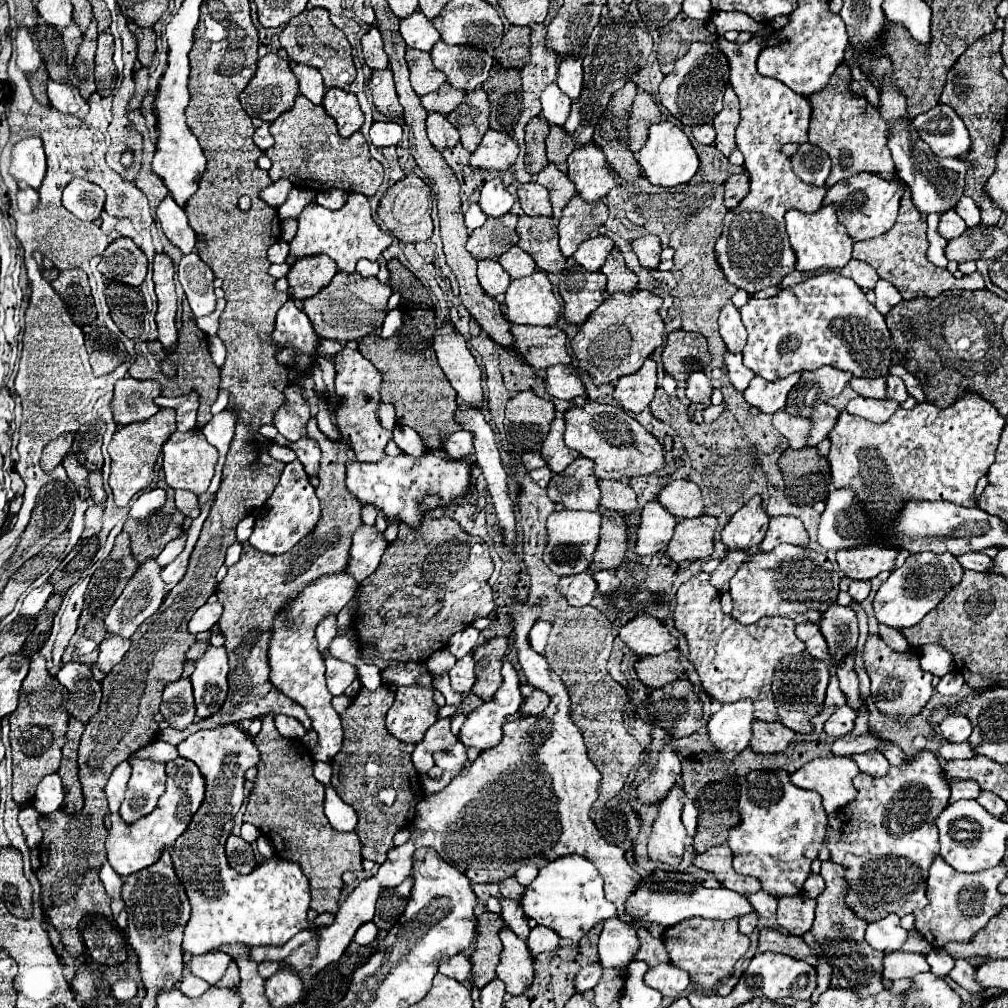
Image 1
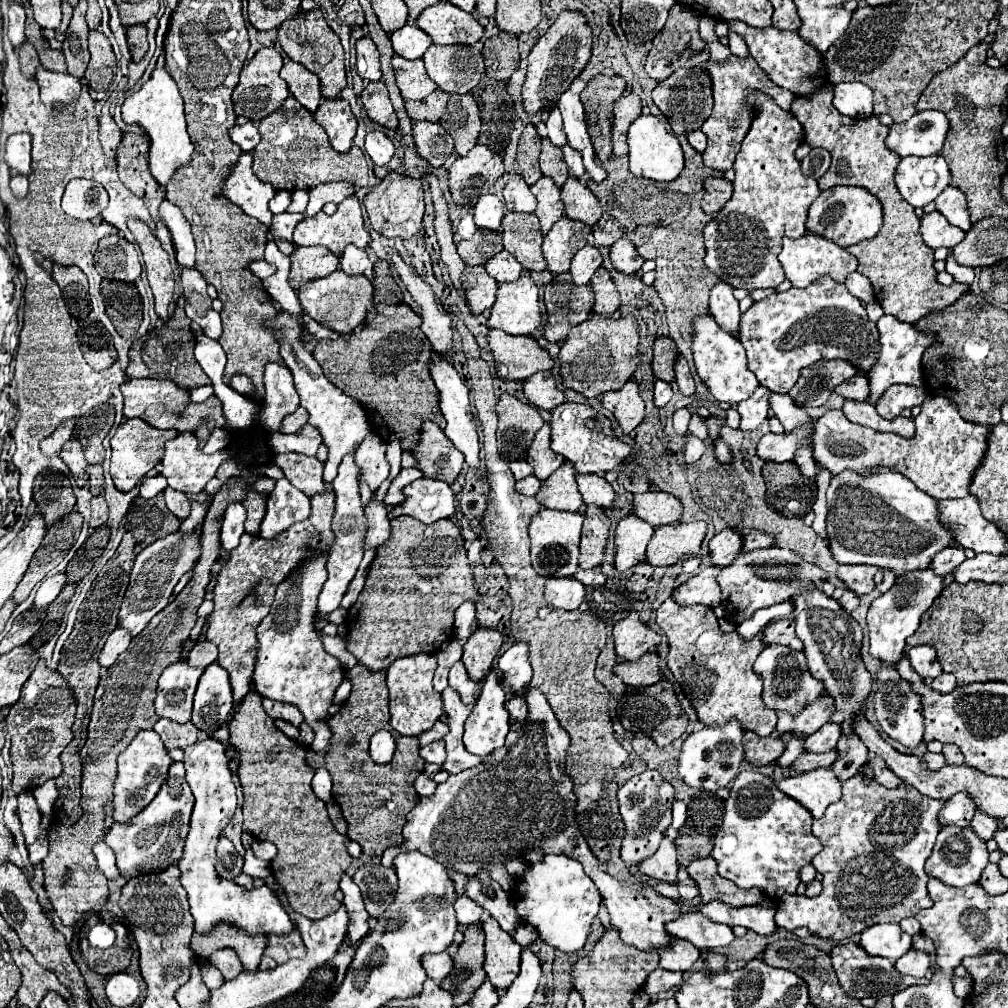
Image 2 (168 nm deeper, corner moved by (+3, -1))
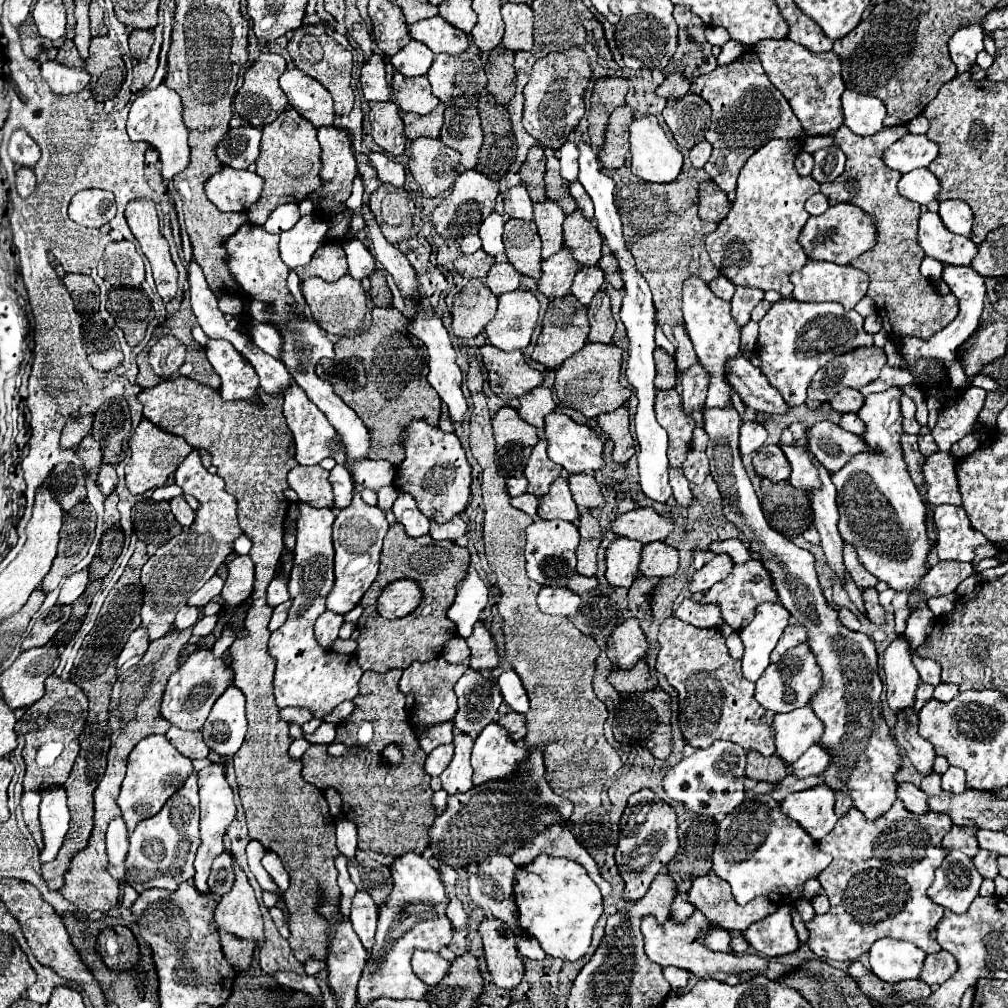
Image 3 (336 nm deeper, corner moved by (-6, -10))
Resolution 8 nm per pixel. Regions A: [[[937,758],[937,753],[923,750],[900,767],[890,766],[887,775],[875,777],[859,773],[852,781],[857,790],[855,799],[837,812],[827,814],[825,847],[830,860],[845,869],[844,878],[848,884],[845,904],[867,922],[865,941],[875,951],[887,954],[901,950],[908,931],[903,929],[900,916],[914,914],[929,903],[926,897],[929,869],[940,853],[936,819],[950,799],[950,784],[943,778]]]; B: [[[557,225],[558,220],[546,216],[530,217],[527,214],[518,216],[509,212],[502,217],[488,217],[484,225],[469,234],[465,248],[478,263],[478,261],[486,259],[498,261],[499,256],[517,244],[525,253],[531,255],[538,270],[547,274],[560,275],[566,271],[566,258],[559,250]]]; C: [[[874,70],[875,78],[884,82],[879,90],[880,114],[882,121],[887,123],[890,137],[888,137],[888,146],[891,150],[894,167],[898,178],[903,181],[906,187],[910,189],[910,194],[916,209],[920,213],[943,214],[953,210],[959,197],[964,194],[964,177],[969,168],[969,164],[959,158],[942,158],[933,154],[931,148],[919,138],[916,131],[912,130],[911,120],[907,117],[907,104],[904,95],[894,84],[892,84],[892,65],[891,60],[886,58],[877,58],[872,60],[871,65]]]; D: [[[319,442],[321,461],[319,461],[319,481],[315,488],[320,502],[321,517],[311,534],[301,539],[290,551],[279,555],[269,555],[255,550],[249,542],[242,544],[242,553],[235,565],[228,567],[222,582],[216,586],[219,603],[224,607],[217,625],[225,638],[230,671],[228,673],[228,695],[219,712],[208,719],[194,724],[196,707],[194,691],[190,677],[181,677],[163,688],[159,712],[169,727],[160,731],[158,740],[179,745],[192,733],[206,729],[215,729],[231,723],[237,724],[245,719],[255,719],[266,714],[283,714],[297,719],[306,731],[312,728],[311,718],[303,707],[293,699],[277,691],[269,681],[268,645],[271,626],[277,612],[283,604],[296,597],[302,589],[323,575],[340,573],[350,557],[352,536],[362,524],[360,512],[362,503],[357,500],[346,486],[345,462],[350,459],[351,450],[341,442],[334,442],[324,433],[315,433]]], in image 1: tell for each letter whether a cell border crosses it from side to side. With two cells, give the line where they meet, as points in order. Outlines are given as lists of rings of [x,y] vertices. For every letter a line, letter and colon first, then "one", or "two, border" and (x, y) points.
A: two, border (899, 916), (894, 913), (888, 913), (879, 920), (867, 923)
B: two, border (519, 216), (515, 225), (515, 232), (518, 236), (517, 243)
C: one
D: two, border (193, 724), (189, 724), (182, 729), (169, 726)

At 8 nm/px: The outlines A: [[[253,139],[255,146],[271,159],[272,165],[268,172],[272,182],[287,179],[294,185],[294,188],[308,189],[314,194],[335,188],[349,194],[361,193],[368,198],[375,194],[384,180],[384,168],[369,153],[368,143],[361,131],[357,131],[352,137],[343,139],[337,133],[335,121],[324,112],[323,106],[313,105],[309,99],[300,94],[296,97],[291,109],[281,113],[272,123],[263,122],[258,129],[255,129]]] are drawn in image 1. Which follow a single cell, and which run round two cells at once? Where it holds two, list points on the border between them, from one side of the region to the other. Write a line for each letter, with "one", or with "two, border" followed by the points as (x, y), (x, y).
A: two, border (270, 124), (268, 130), (273, 141), (264, 152)

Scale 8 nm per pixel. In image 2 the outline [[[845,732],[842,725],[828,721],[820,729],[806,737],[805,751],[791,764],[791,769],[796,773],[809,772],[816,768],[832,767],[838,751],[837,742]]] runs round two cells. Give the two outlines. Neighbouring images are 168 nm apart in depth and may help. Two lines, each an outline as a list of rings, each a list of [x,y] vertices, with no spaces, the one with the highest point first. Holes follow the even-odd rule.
[[[828,721],[823,724],[820,729],[806,737],[804,748],[807,752],[828,752],[828,750],[835,750],[839,738],[845,728],[842,725]]]
[[[837,749],[828,750],[828,752],[807,752],[797,756],[797,760],[791,764],[791,769],[796,773],[809,772],[816,768],[832,767],[836,757],[838,756]]]

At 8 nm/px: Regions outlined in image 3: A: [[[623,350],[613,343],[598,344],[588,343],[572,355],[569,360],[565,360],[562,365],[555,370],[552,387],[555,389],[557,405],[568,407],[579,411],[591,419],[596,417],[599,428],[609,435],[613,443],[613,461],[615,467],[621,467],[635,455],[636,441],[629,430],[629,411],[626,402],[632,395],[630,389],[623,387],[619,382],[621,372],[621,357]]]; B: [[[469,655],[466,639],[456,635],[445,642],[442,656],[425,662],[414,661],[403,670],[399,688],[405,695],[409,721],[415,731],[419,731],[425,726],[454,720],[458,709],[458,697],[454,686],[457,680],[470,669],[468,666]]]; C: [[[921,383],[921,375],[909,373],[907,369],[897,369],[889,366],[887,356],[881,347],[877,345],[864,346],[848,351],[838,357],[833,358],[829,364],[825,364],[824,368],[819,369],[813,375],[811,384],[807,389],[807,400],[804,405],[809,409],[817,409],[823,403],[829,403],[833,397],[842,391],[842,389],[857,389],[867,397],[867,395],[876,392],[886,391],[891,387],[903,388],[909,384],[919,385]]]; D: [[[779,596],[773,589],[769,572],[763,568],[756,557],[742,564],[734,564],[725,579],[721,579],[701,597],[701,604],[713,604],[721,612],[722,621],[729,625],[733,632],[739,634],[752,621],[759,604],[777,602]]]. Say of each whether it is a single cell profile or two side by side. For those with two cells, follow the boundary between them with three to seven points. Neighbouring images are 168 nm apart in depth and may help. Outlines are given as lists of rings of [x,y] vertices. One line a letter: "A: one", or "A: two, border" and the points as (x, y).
A: two, border (625, 406), (620, 406), (610, 412), (602, 412), (596, 418)
B: two, border (441, 656), (449, 662), (467, 664)
C: two, border (887, 363), (880, 369), (878, 376), (874, 380), (858, 390)
D: one

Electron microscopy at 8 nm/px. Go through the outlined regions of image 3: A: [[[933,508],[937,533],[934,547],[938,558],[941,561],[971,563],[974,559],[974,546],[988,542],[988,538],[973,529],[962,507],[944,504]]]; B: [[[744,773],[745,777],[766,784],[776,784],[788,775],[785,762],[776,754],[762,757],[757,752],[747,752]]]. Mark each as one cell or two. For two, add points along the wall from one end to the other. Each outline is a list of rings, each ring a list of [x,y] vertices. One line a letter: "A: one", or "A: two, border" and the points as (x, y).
A: one
B: one

